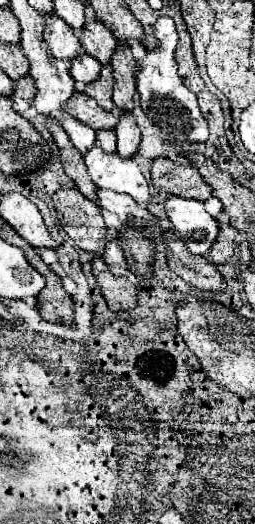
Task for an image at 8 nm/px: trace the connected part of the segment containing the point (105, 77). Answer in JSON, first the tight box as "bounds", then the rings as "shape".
{"bounds":[86,66,116,110],"shape":[[[104,66],[100,72],[100,78],[94,84],[86,86],[86,94],[92,96],[104,110],[114,110],[116,104],[112,102],[112,90],[114,90],[114,76],[110,72],[110,66]]]}

